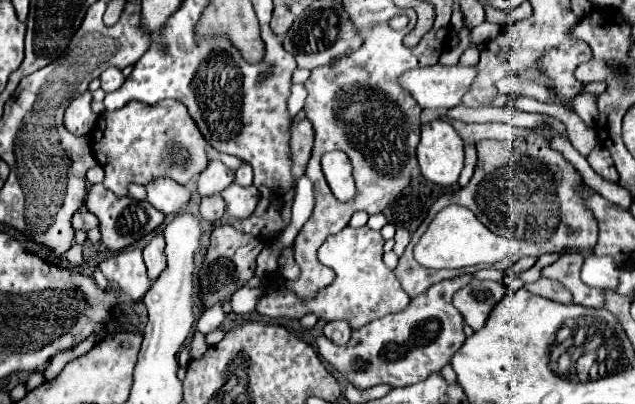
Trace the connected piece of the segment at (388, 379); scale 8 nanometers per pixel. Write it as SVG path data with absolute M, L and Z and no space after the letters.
M471 274L457 276L453 280L439 282L431 286L421 296L413 298L411 304L397 314L387 314L373 320L351 334L347 346L335 346L323 334L317 336L315 344L319 354L333 364L343 378L347 378L355 388L371 388L377 384L389 386L413 386L425 380L429 374L439 372L465 342L463 316L453 306L453 294L473 280Z

